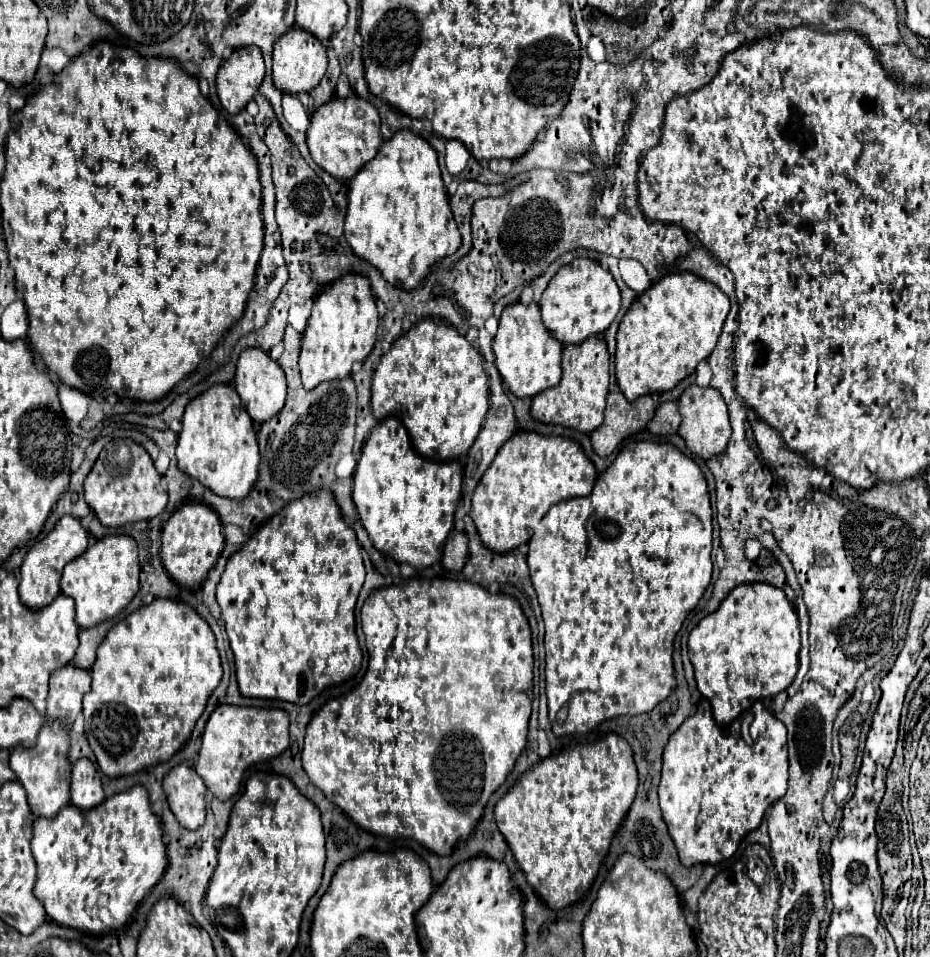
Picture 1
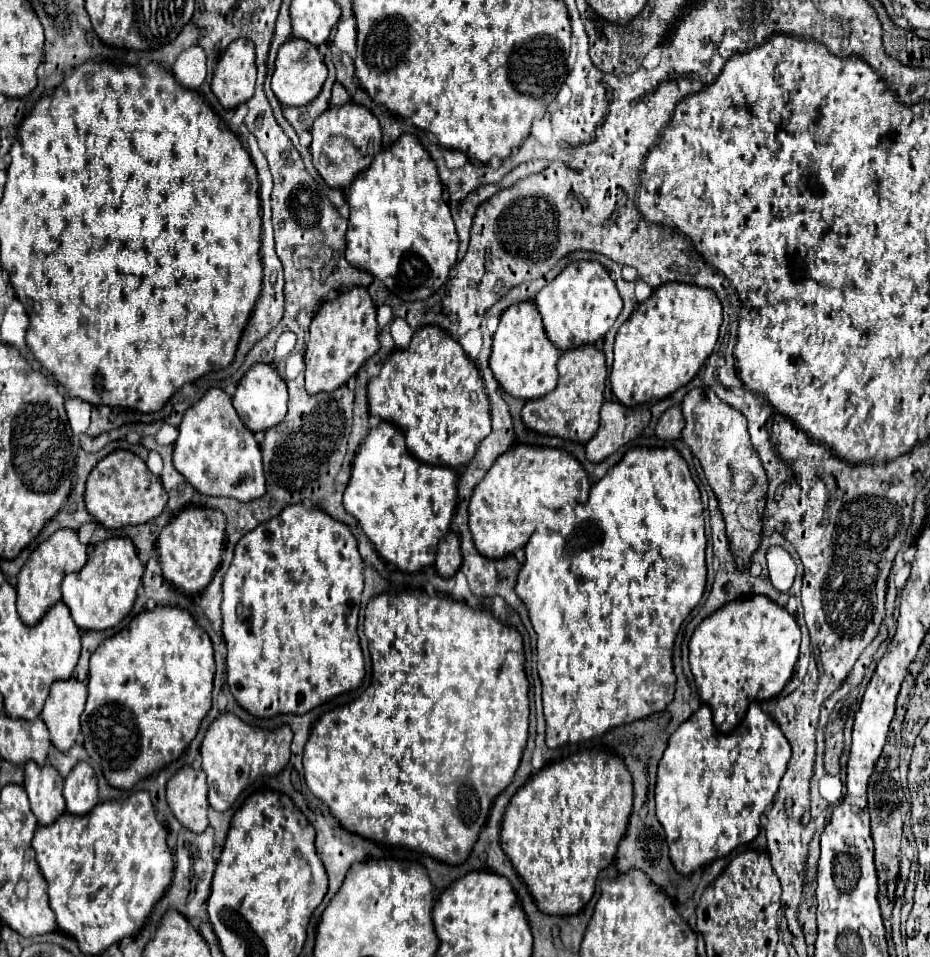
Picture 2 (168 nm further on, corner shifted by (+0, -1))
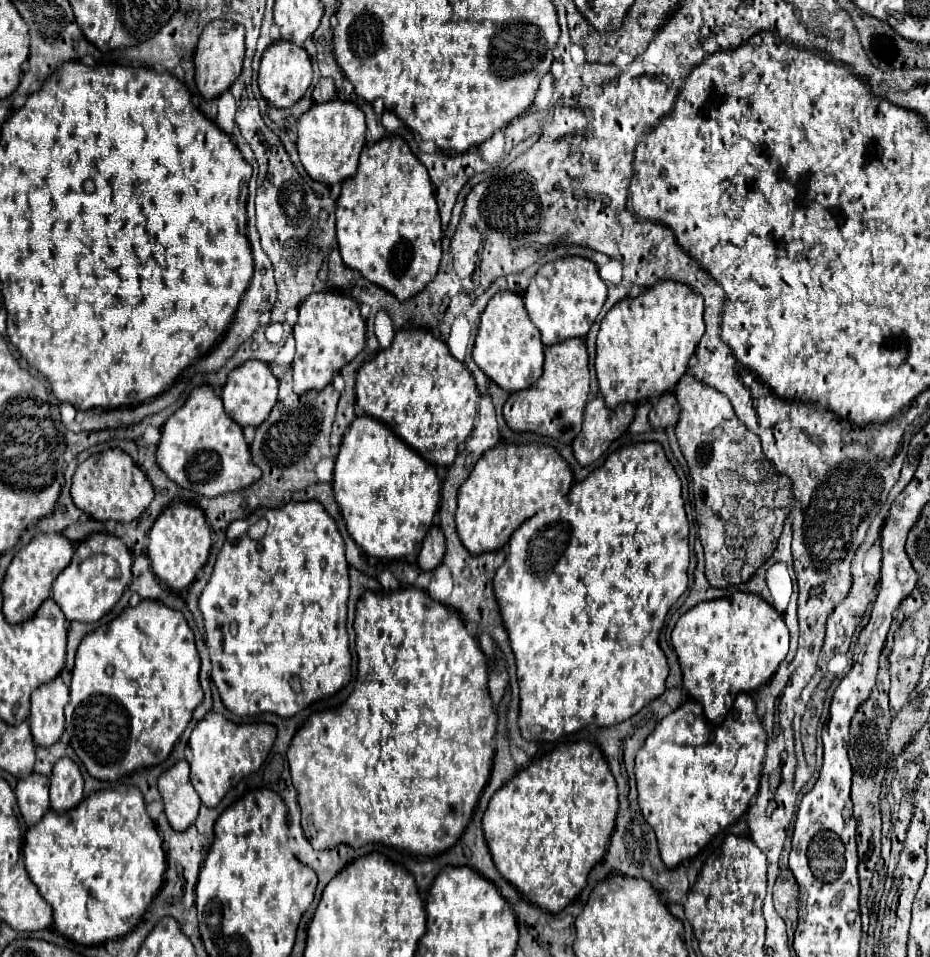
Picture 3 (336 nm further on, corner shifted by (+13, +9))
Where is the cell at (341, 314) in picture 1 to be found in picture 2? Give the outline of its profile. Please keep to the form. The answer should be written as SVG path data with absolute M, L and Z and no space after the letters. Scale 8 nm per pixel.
M351 288L337 298L327 300L311 320L309 342L305 350L305 390L307 394L333 392L347 384L351 376L379 350L379 326L375 320L375 304L363 288Z

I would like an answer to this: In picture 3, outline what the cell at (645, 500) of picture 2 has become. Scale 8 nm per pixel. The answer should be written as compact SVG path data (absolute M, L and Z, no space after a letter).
M638 442L632 446L622 446L612 452L602 466L598 466L586 480L576 482L564 504L542 508L532 518L528 518L510 538L508 556L502 568L494 578L494 592L500 602L500 612L504 624L510 634L510 644L516 654L518 678L520 678L520 730L522 736L530 742L540 740L556 740L564 734L572 734L584 726L612 726L634 716L642 706L652 702L664 692L664 682L668 676L668 662L664 652L658 646L658 636L664 626L664 618L670 606L682 596L688 586L688 562L690 562L690 548L688 548L688 530L690 522L684 510L682 500L682 482L668 462L662 446L658 442Z

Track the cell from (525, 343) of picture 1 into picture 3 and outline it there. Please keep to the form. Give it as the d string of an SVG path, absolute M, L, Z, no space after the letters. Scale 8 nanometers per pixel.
M498 292L480 316L480 328L474 346L474 362L478 368L506 392L518 392L530 388L542 376L544 346L540 342L538 328L530 322L524 300L514 292Z

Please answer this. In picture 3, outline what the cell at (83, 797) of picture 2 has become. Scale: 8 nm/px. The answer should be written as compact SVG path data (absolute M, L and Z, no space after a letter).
M60 758L52 770L50 802L52 810L66 812L78 806L84 798L84 778L80 768L70 758Z

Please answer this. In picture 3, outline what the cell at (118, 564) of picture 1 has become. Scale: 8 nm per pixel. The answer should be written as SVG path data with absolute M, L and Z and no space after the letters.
M94 532L74 552L72 562L52 582L52 598L62 608L68 620L96 622L120 600L130 584L132 554L122 538L106 532Z

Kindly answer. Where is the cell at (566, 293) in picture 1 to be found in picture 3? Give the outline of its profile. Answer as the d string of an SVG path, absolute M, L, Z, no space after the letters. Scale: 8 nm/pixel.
M580 256L556 258L544 264L524 292L530 320L542 334L542 344L552 346L568 338L584 338L606 302L606 284L592 260Z

